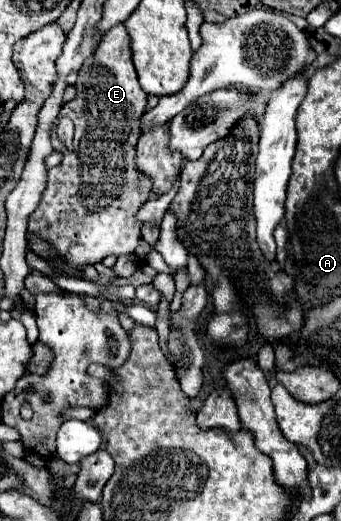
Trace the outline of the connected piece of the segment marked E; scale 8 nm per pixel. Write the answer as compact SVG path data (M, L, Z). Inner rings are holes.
M117 23L105 33L93 57L85 61L79 71L79 79L75 83L77 97L65 107L61 107L59 117L71 117L75 123L75 149L67 151L65 145L57 139L55 129L51 131L53 147L63 155L61 163L49 169L49 181L45 197L41 199L39 207L29 217L27 235L41 237L45 243L51 245L53 253L61 259L63 265L83 273L87 265L101 263L109 255L123 255L133 253L139 239L141 239L141 225L135 221L137 209L149 199L149 181L139 175L135 167L135 145L139 139L139 117L145 113L147 93L137 83L137 73L131 63L131 49L129 49L129 33L125 23Z

